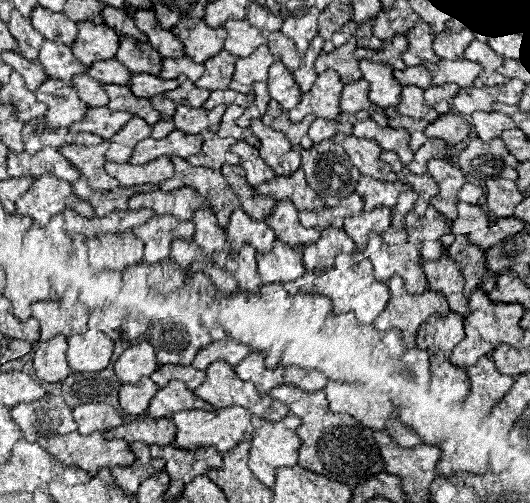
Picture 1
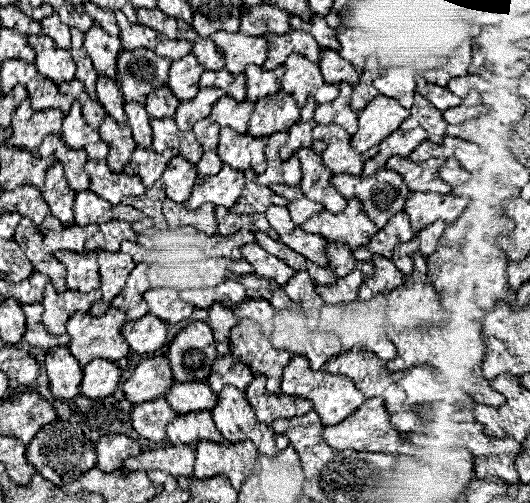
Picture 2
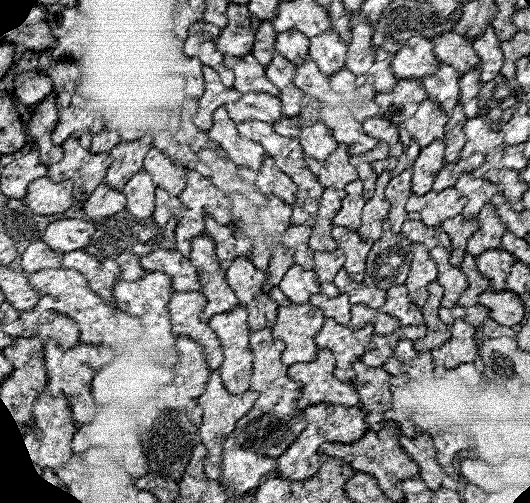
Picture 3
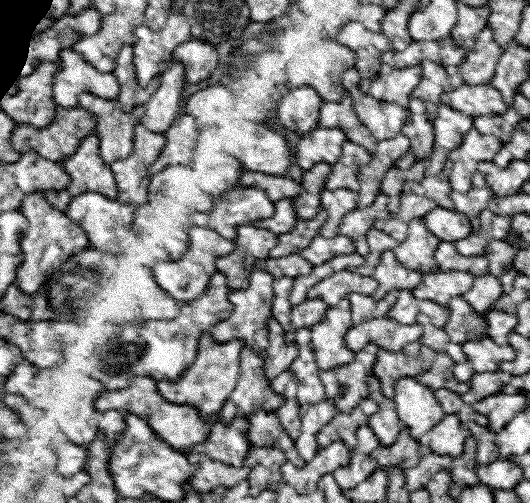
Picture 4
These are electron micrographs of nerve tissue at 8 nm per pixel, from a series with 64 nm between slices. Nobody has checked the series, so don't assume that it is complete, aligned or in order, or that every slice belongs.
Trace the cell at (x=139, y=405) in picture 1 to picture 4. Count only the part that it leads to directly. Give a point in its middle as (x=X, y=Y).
(x=209, y=106)

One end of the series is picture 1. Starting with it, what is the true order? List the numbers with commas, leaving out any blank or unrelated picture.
1, 3, 2, 4

